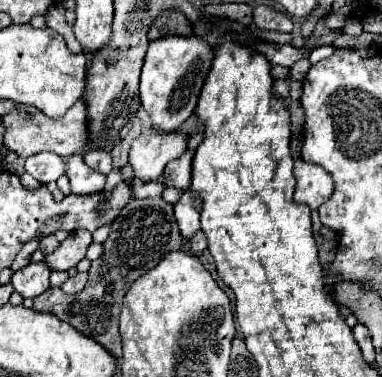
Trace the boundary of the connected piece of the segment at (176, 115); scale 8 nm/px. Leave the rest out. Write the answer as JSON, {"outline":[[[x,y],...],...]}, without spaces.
{"outline":[[[164,35],[156,41],[150,41],[146,51],[142,79],[140,79],[140,101],[142,107],[150,113],[152,125],[162,131],[178,129],[196,109],[202,85],[212,67],[214,49],[200,37],[190,35]]]}

